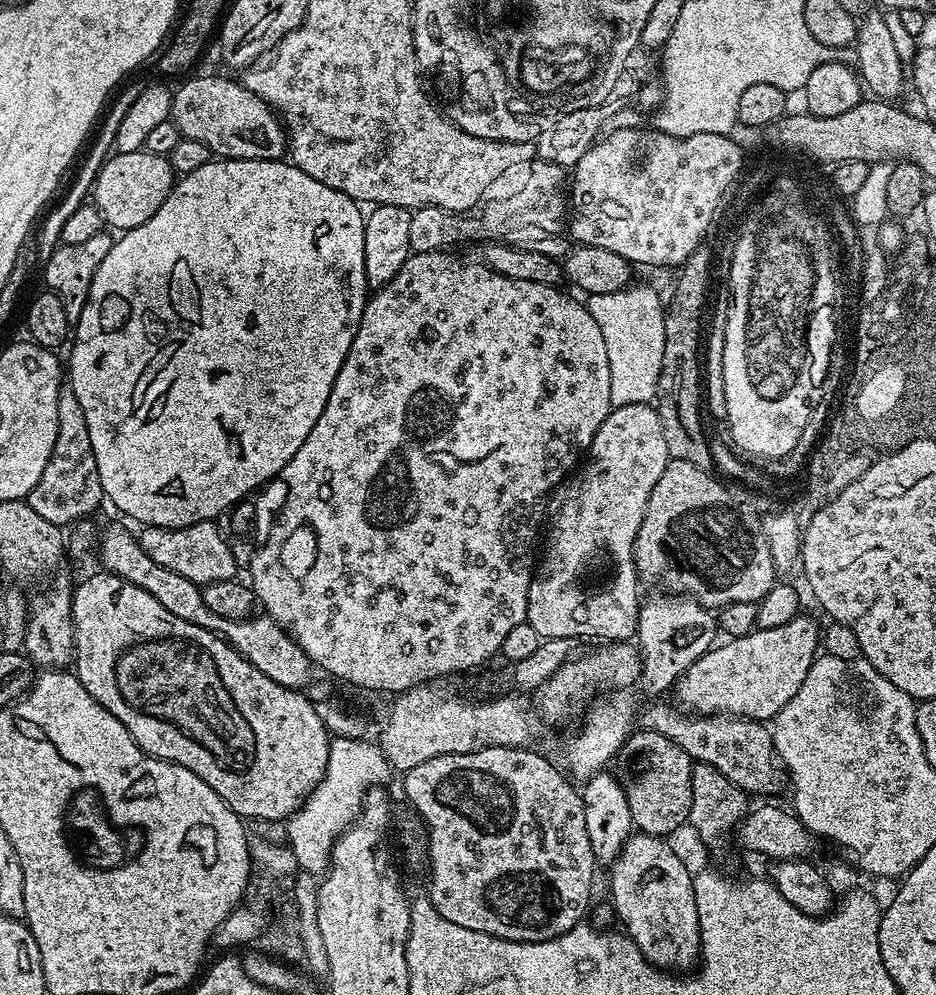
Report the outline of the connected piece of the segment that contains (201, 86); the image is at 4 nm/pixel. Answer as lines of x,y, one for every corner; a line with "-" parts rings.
195,76
185,79
180,88
176,88
173,91
171,100
171,121
175,125
176,129
180,132
183,139
202,142
207,148
212,151
215,157
228,160
279,160
287,153
287,133
285,132
283,125
280,123
279,117
269,107
264,100
258,98
252,91
246,90
243,83
226,78
224,76

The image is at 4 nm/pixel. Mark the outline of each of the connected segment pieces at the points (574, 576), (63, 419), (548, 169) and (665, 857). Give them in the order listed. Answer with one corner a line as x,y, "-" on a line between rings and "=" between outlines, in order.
622,404
613,407
611,414
606,418
606,422
602,422
602,426
598,426
592,444
587,450
586,459
579,465
578,471
569,475
564,483
558,485
555,492
548,497
546,505
546,536
548,532
548,541
545,544
543,541
542,552
544,548
544,557
541,560
539,557
538,563
535,565
534,575
528,587
528,601
526,602
526,614
528,615
526,624
527,627
530,626
537,632
537,637
545,640
570,638
575,641
579,636
597,636
597,641
600,642
628,642
636,636
636,622
642,604
642,596
636,593
638,573
635,560
632,557
632,550
636,547
638,526
642,526
642,518
646,514
650,494
654,490
658,478
662,478
669,459
666,450
666,438
662,434
660,413
656,411
655,407
648,404
=
61,391
58,418
60,433
54,442
50,462
46,462
46,470
42,470
38,486
30,490
26,499
30,510
46,518
46,522
72,526
88,518
99,506
100,500
102,504
105,495
102,478
98,478
98,466
94,462
94,450
90,446
90,430
86,430
86,414
82,414
82,406
78,406
78,398
74,398
71,391
=
539,158
512,161
501,167
498,177
486,186
477,204
477,212
450,212
433,204
415,209
410,220
408,247
413,253
437,252
472,240
506,240
524,230
538,230
534,232
545,235
561,233
568,218
567,188
565,167
=
632,834
628,837
616,860
610,865
610,903
615,909
615,919
624,923
623,931
636,943
647,960
665,970
691,969
700,959
700,919
692,885
693,873
688,872
683,858
668,843
667,839
647,834

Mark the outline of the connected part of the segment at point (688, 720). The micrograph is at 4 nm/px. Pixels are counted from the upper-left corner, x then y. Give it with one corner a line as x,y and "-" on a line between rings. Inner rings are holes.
662,702
649,703
649,708
641,714
640,720
644,723
641,725
645,729
670,738
670,742
682,746
682,750
686,750
688,757
695,763
714,766
714,770
726,774
726,778
730,778
734,786
738,786
753,797
772,798
775,792
780,792
783,788
785,791
786,772
772,750
772,734
767,723
723,714
688,715
677,710
671,703
670,705
658,703

